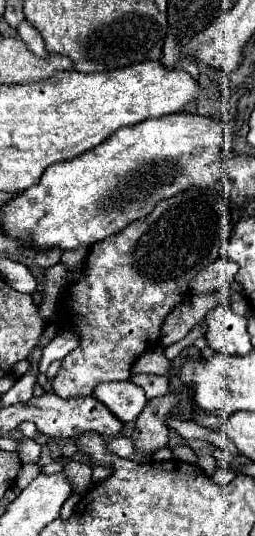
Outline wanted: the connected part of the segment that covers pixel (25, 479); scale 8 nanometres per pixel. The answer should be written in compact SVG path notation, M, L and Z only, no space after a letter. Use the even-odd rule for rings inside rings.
M32 462L32 464L24 464L24 466L20 468L20 472L18 472L16 486L18 486L18 488L26 488L26 486L28 486L40 472L42 472L42 470L40 470L40 466L38 466L36 462Z

